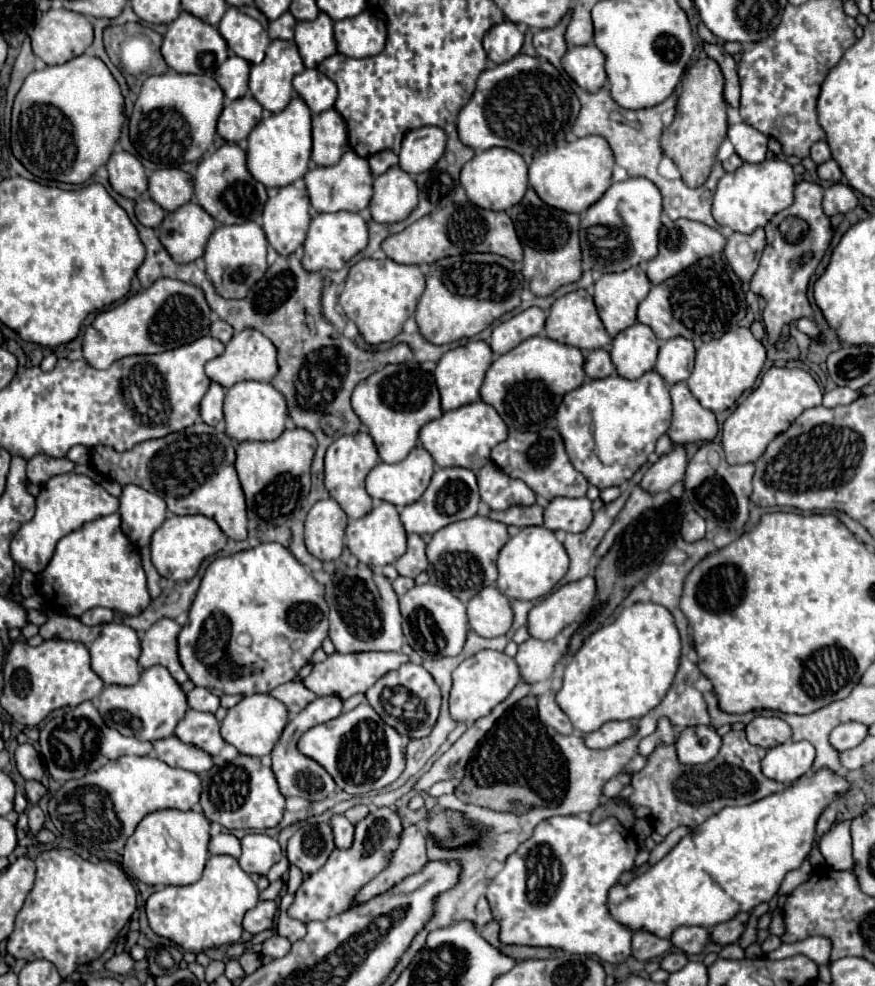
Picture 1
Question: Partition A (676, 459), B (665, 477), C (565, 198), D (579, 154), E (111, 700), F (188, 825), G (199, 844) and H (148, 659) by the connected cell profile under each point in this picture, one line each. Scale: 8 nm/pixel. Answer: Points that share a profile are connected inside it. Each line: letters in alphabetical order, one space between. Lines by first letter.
A B
C D
E
F G
H

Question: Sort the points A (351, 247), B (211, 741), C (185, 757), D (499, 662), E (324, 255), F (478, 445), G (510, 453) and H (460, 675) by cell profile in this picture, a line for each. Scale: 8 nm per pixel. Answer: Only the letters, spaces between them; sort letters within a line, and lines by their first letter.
A E
B
C
D H
F
G

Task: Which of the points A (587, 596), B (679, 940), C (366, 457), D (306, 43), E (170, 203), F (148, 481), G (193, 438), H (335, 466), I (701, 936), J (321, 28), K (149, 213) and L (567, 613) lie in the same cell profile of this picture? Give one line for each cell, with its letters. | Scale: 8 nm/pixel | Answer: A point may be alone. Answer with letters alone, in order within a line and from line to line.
A L
B I
C H
D J
E
F G
K

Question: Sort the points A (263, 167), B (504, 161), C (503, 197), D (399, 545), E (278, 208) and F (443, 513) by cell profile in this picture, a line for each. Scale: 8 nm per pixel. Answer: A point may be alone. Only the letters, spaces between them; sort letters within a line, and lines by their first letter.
A
B C
D
E
F

